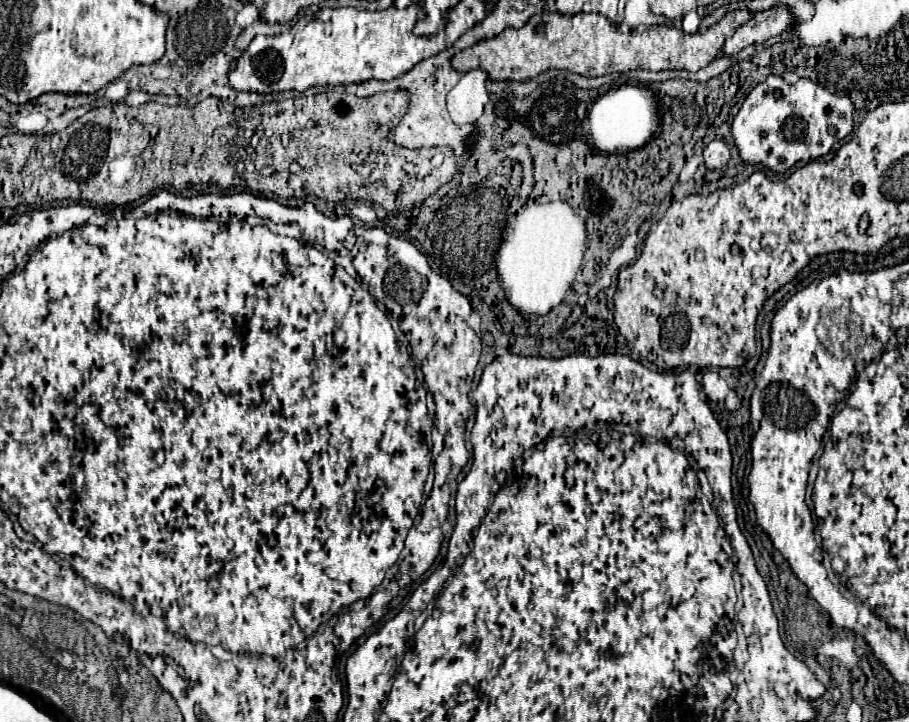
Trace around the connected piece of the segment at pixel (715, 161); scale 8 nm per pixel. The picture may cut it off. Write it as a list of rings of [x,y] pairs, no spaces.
[[[712,140],[706,148],[704,148],[704,164],[710,170],[716,168],[724,168],[730,160],[730,148],[724,140]]]

